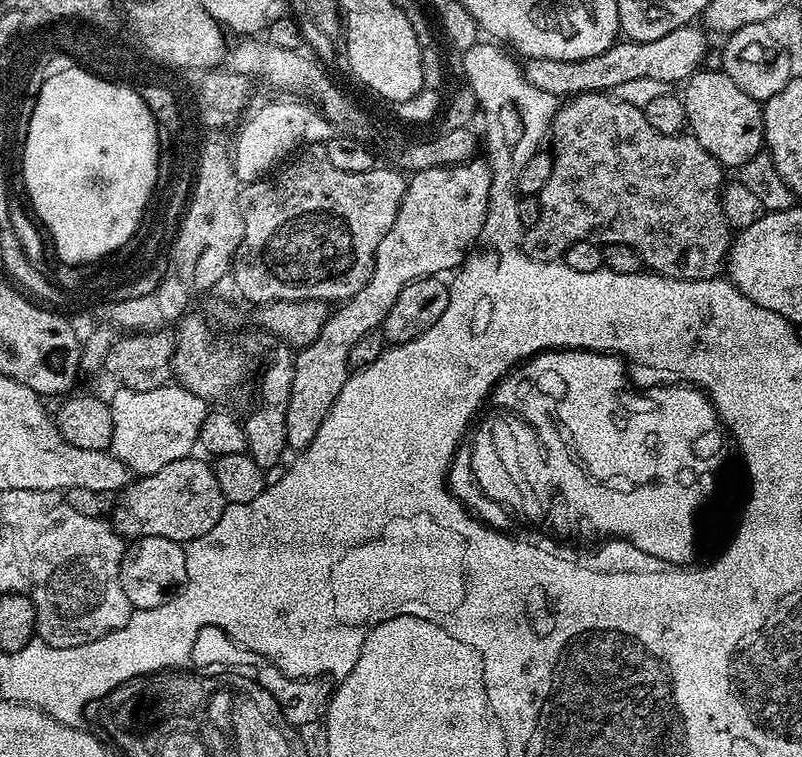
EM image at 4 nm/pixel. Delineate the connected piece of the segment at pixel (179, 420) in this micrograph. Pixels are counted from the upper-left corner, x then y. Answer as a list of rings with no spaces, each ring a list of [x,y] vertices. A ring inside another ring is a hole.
[[[169,382],[158,390],[126,390],[117,387],[116,393],[110,396],[110,407],[114,418],[114,434],[112,435],[112,455],[117,456],[129,470],[129,473],[137,477],[154,474],[162,470],[164,466],[175,462],[178,459],[186,459],[193,455],[197,447],[202,422],[210,410],[209,401],[198,398],[198,394],[190,394],[190,390],[181,388],[175,382]]]

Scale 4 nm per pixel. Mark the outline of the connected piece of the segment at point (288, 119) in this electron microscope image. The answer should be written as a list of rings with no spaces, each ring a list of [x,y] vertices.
[[[280,102],[262,107],[245,125],[234,142],[234,170],[241,183],[252,183],[275,169],[304,145],[326,144],[335,135],[332,122],[323,115],[296,102]]]

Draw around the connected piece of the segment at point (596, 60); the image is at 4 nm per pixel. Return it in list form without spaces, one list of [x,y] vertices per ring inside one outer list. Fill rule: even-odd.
[[[694,24],[684,25],[655,39],[654,42],[638,43],[636,41],[618,40],[601,54],[596,54],[591,58],[578,60],[530,58],[523,65],[523,76],[536,88],[557,98],[567,98],[584,92],[612,92],[620,84],[638,78],[658,80],[667,84],[674,84],[678,81],[681,83],[687,81],[693,72],[701,67],[706,52],[710,48],[710,42],[707,42],[706,38],[708,38],[707,33],[701,27]]]

